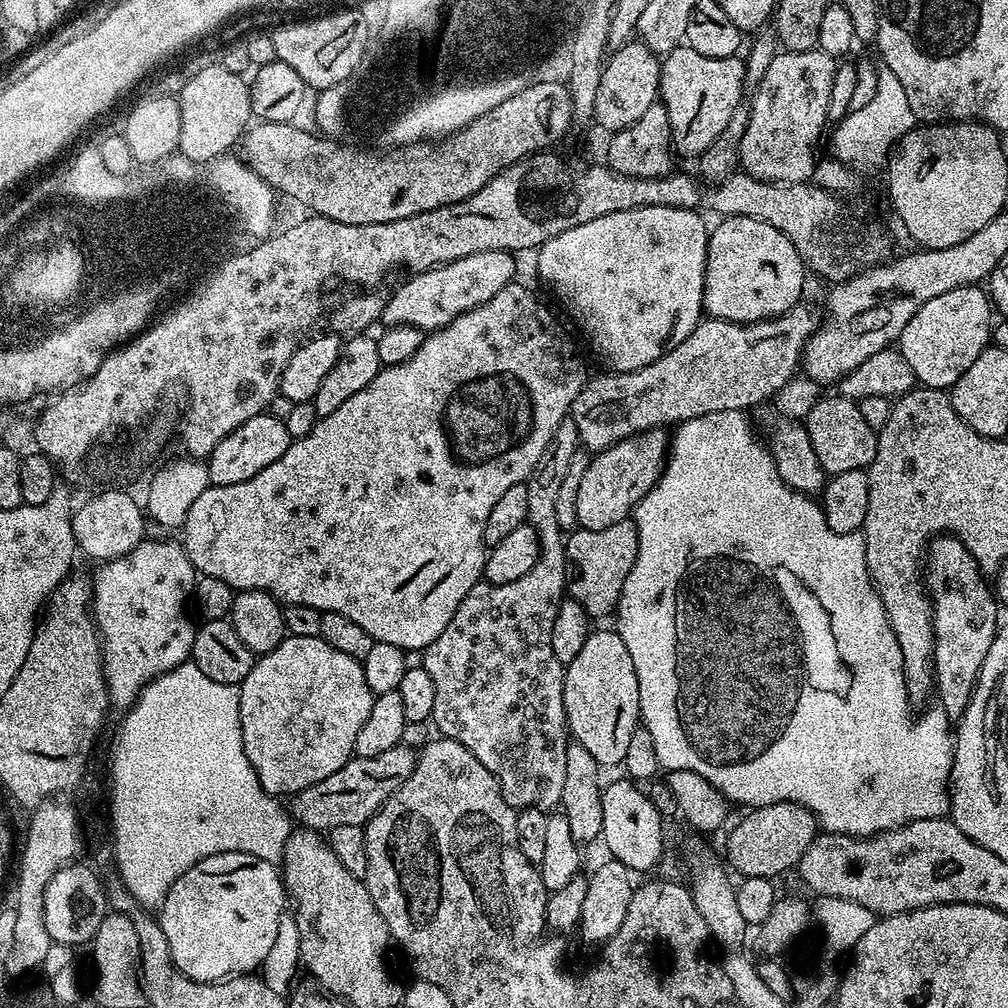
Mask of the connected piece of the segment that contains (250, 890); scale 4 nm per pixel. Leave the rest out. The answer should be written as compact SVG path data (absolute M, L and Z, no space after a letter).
M223 852L198 862L170 886L158 909L160 929L168 943L172 967L199 984L215 984L234 976L255 973L263 965L266 954L270 954L274 938L278 938L280 921L285 915L284 904L286 908L286 889L277 865L262 862L262 858L245 852Z

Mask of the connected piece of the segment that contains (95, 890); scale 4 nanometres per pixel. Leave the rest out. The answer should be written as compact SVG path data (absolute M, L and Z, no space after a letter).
M73 862L65 868L59 868L50 878L44 891L44 917L46 930L50 934L53 945L84 944L94 938L98 926L102 926L102 918L108 915L108 897L105 885L81 862Z

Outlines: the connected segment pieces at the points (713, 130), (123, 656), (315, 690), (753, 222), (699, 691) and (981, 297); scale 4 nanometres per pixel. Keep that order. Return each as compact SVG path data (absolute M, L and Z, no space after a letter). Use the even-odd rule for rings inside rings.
M677 46L663 57L660 65L660 95L659 99L666 106L666 118L670 126L670 134L672 135L672 147L677 153L680 152L684 156L692 156L698 158L710 146L710 142L714 142L714 138L718 138L718 134L722 134L722 130L726 130L726 122L730 122L730 118L734 114L736 108L741 107L744 96L744 84L746 85L746 64L739 55L727 56L724 60L718 58L706 58L706 54L698 54L698 50L689 48L687 46Z
M145 538L130 554L122 558L105 560L99 565L92 581L92 614L96 631L100 634L100 647L104 653L104 681L108 684L108 702L113 709L131 708L140 692L152 680L174 671L179 664L189 663L196 637L197 625L188 617L190 601L198 579L196 567L190 562L183 543L172 540Z
M285 635L284 641L274 650L263 653L239 684L240 721L242 722L242 746L262 790L277 798L291 798L296 793L330 778L334 770L342 770L356 750L358 730L370 714L374 699L370 686L366 686L363 663L342 650L334 650L319 636L298 638Z
M730 216L711 229L706 254L704 312L713 320L753 324L797 307L804 292L804 259L790 238L758 218Z
M722 410L718 414L706 414L702 418L685 420L675 429L670 440L670 455L664 466L664 473L648 493L636 503L634 523L638 530L638 558L626 582L622 586L620 600L614 613L614 630L626 642L630 659L634 661L634 674L638 674L638 698L640 718L650 738L654 738L654 754L658 754L661 769L672 771L688 770L708 779L733 805L745 804L751 810L770 806L778 802L790 802L808 808L816 816L816 823L825 833L838 836L877 836L879 832L890 832L915 820L944 816L950 808L950 777L952 774L952 745L954 732L948 716L939 706L925 707L924 716L912 720L908 690L904 681L904 658L898 638L878 638L872 624L858 628L852 622L852 612L846 602L840 600L838 608L826 612L814 612L808 608L808 592L800 592L800 624L784 621L784 600L792 600L792 584L784 584L784 576L772 576L780 564L784 568L813 568L815 564L828 564L828 560L840 560L840 568L824 568L826 582L840 582L850 594L860 594L868 608L874 608L878 616L888 618L880 596L866 566L866 558L856 560L856 544L816 544L816 528L825 528L828 523L824 509L816 504L811 495L796 492L782 478L776 469L767 443L756 441L752 433L749 413L738 410ZM800 654L804 655L804 688L800 692ZM844 680L848 689L844 696L835 690Z
M983 287L946 290L946 294L930 298L930 302L926 302L926 306L922 306L910 322L906 322L906 330L902 330L898 341L898 350L923 387L951 389L952 384L958 382L970 366L974 366L974 358L989 347L990 333L994 328L992 316L994 308Z

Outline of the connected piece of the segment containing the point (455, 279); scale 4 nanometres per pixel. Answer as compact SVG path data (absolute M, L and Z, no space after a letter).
M482 251L407 277L408 280L397 288L396 293L385 299L383 323L388 326L409 324L421 328L426 334L444 328L462 313L488 302L503 286L513 283L514 260L515 257L508 252Z

